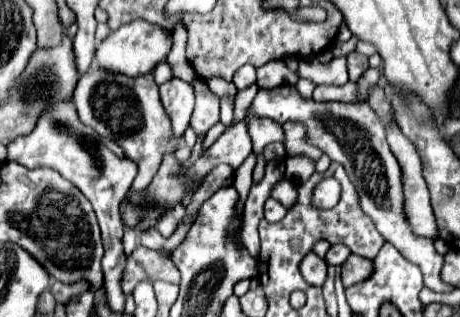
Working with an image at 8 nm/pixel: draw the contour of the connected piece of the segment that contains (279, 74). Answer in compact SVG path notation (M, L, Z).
M273 60L267 66L257 70L257 86L259 88L277 88L277 86L295 86L297 74L291 72L283 60Z

